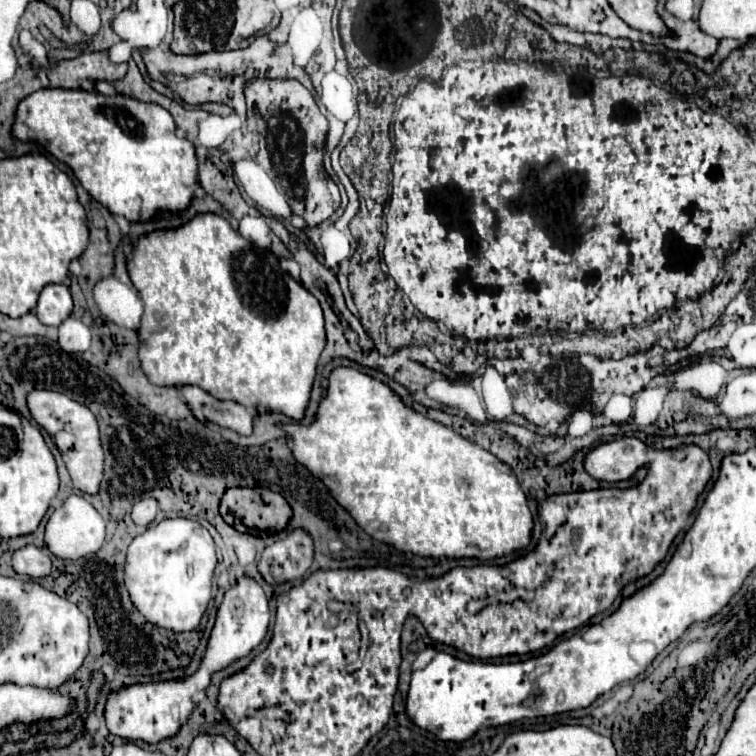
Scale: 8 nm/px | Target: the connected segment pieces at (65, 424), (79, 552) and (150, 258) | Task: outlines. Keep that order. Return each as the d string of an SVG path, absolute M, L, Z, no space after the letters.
M33 390L27 396L27 406L35 422L43 426L51 436L55 436L59 430L69 430L75 436L75 446L63 452L65 466L71 474L75 488L79 488L85 494L97 494L99 482L103 480L103 448L99 442L99 428L97 428L97 420L93 412L87 406L67 398L65 394L51 392L51 390Z
M69 496L61 508L57 508L45 528L45 544L47 548L63 560L77 560L97 552L105 542L105 522L99 512L81 496Z
M213 212L197 214L189 222L181 224L179 228L169 230L153 230L147 236L139 236L133 252L127 256L127 270L131 276L133 286L139 290L141 300L145 304L145 312L139 326L139 360L143 366L143 372L147 378L157 386L183 386L183 384L197 384L209 394L213 394L219 400L235 400L243 406L263 406L271 412L281 412L293 420L301 420L303 412L309 402L315 368L319 354L325 346L325 328L323 328L323 310L319 306L319 300L297 280L293 280L287 272L281 270L279 258L271 250L259 250L253 242L247 242L237 230L231 228L231 224Z

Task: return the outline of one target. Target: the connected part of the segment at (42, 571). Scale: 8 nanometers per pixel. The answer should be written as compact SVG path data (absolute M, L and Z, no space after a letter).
M25 546L13 554L13 570L31 578L43 578L51 572L49 554L37 546Z

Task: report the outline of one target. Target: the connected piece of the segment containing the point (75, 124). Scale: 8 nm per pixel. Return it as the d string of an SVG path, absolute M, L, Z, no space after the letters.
M43 88L19 102L11 134L19 142L39 144L45 152L67 164L97 202L131 222L149 220L157 210L183 210L195 194L197 160L193 144L175 134L173 116L159 104L139 102L125 94L103 96L87 90Z

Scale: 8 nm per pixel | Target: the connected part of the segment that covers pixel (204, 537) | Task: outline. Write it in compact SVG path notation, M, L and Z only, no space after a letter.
M187 518L163 520L157 526L149 526L143 534L135 536L133 542L129 544L127 562L125 562L125 586L131 594L131 602L135 604L135 608L149 622L173 632L185 632L199 626L199 620L209 604L215 564L217 564L217 556L215 556L213 538L199 522Z

